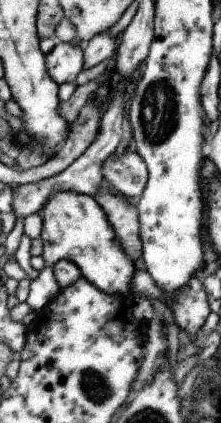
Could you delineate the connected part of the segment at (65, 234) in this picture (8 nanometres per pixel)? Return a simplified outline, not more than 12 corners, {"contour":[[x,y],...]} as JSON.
{"contour":[[57,192],[40,214],[45,266],[26,303],[55,299],[54,267],[74,261],[83,277],[133,295],[134,261],[92,195]]}

